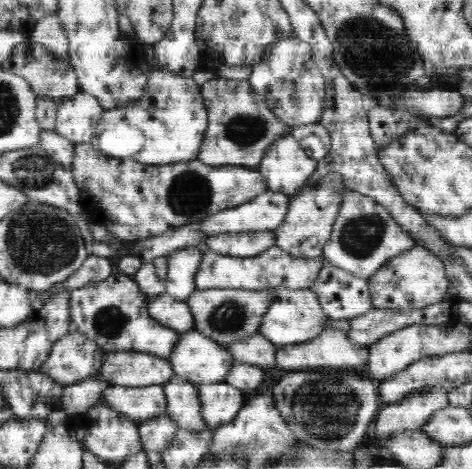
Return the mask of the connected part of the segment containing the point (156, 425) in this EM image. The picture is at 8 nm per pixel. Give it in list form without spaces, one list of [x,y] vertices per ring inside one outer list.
[[[166,415],[139,422],[138,425],[145,452],[164,452],[180,429],[178,423]]]

